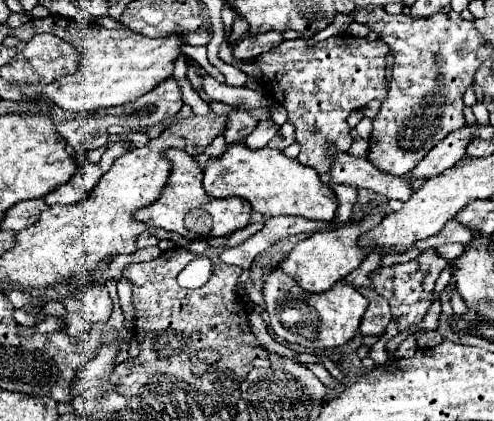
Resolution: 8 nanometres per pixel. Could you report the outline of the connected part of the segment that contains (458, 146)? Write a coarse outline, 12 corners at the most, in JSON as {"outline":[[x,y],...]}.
{"outline":[[475,125],[441,139],[407,175],[425,181],[463,159]]}

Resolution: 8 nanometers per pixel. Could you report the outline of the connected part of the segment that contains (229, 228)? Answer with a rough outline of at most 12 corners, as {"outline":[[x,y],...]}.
{"outline":[[169,149],[163,195],[135,219],[191,241],[245,229],[251,203],[215,199],[203,171]]}

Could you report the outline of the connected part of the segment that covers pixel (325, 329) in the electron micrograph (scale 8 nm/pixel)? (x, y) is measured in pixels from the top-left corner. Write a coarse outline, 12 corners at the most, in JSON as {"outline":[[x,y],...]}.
{"outline":[[283,271],[265,277],[275,335],[305,351],[359,331],[367,299],[343,281],[313,295]]}

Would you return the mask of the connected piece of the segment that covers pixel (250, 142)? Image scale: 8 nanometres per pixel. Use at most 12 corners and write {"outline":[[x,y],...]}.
{"outline":[[271,119],[259,121],[245,139],[249,149],[267,147],[279,125]]}

